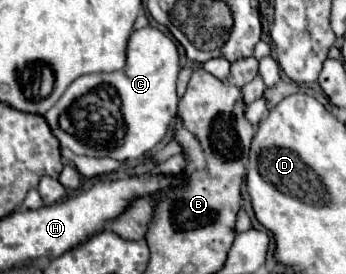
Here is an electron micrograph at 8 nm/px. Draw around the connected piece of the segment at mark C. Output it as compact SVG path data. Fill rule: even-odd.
M147 25L143 29L137 29L131 33L129 47L127 47L127 65L121 71L113 73L91 73L77 77L67 91L61 95L61 99L45 113L45 119L53 131L53 135L59 139L61 147L71 149L75 155L89 155L89 157L111 157L117 161L129 161L129 159L143 159L167 133L175 113L177 113L177 45L173 39L169 39L163 31ZM59 119L69 121L65 129L61 129Z

